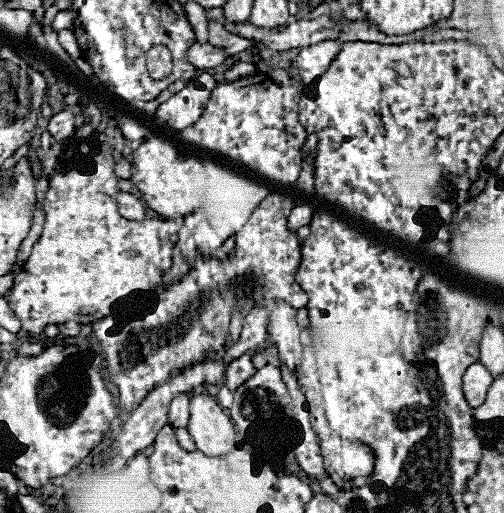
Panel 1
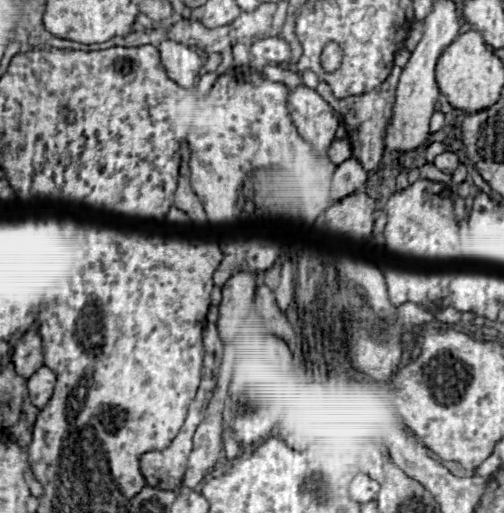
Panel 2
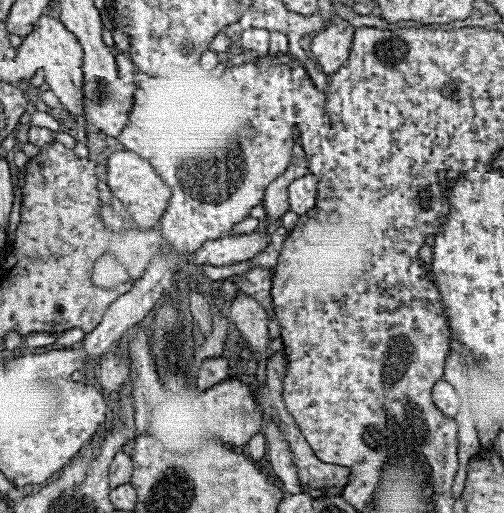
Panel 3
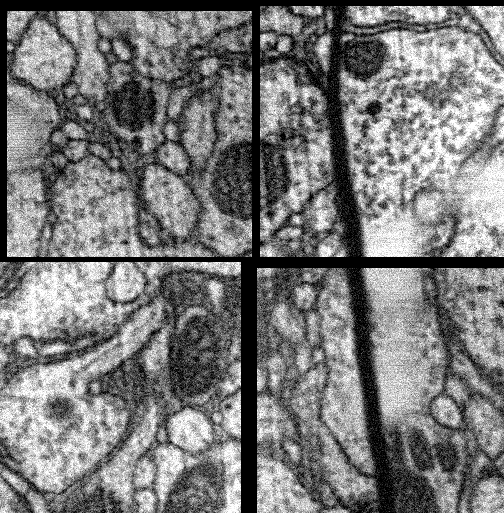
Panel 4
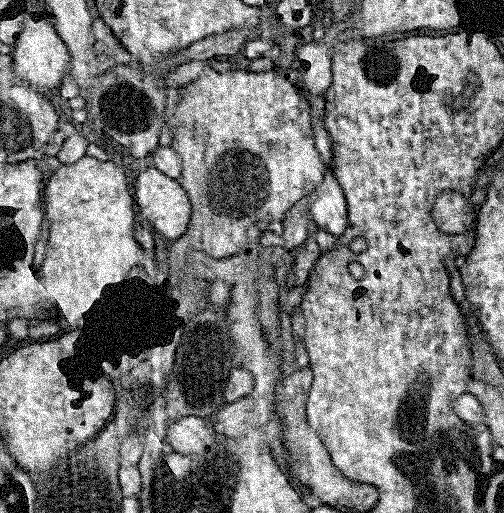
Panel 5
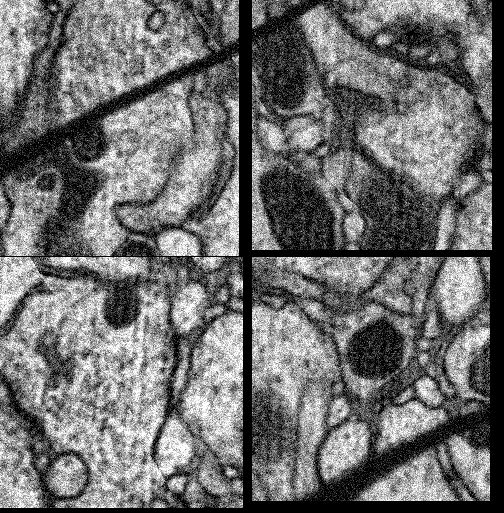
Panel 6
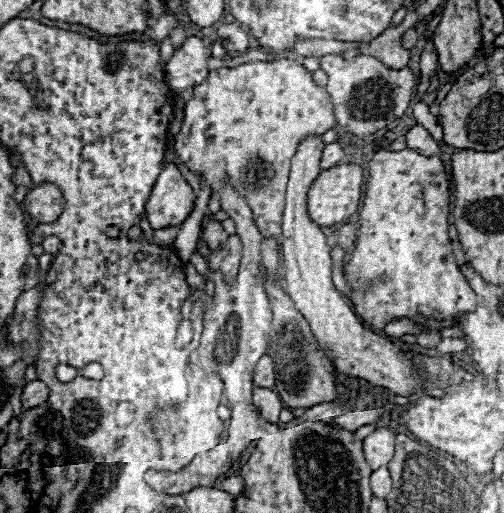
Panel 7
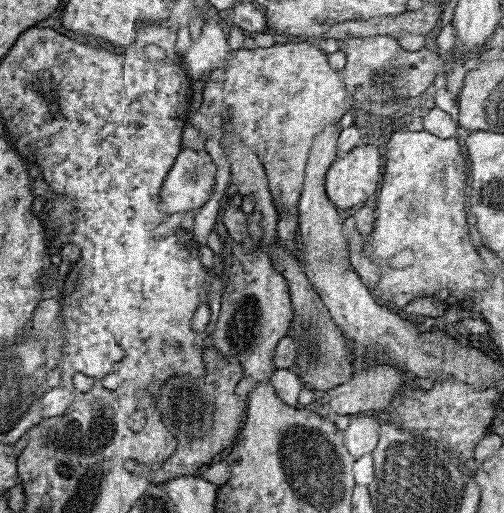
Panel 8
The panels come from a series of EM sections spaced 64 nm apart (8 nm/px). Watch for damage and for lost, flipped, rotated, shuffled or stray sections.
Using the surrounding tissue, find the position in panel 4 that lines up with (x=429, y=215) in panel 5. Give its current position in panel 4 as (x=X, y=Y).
(x=405, y=208)

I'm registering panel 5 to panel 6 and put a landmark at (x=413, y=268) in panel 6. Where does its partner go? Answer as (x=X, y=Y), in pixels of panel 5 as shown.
(x=85, y=34)

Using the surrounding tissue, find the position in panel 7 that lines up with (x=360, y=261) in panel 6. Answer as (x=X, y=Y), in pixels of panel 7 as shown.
(x=358, y=19)

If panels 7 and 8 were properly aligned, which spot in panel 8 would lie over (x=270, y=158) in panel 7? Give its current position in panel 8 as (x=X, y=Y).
(x=288, y=140)

